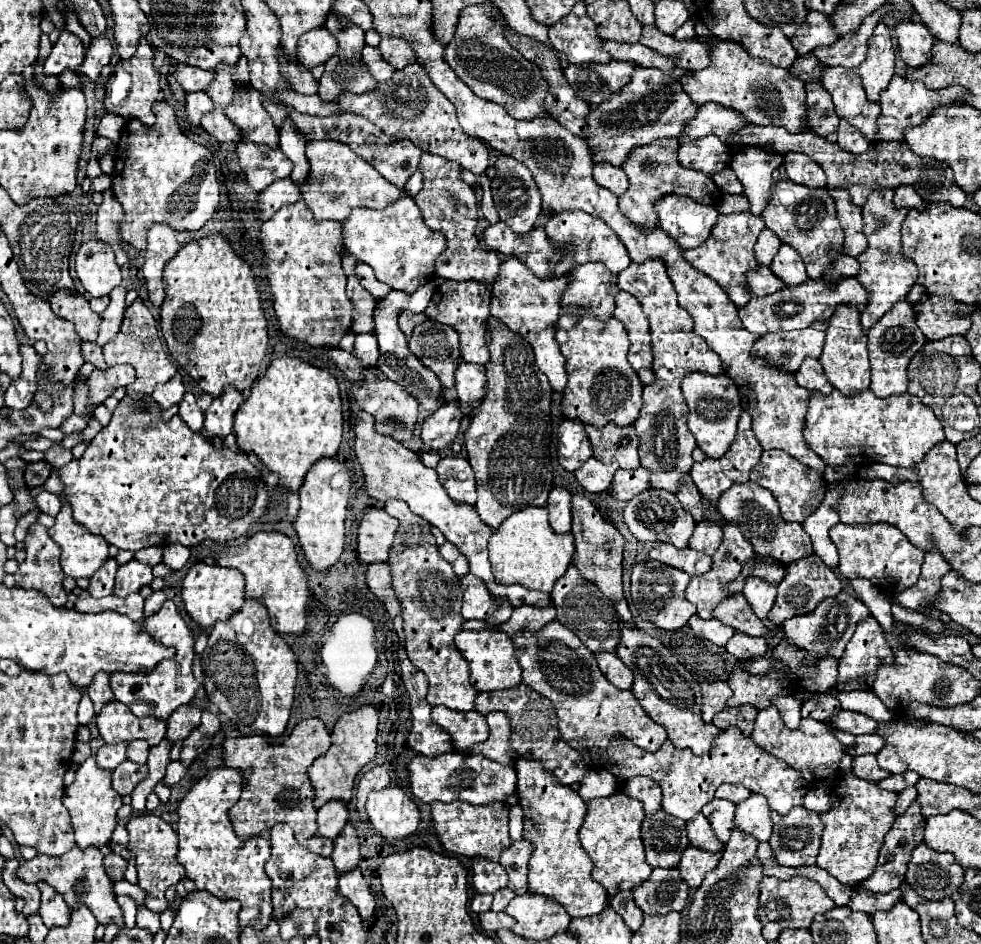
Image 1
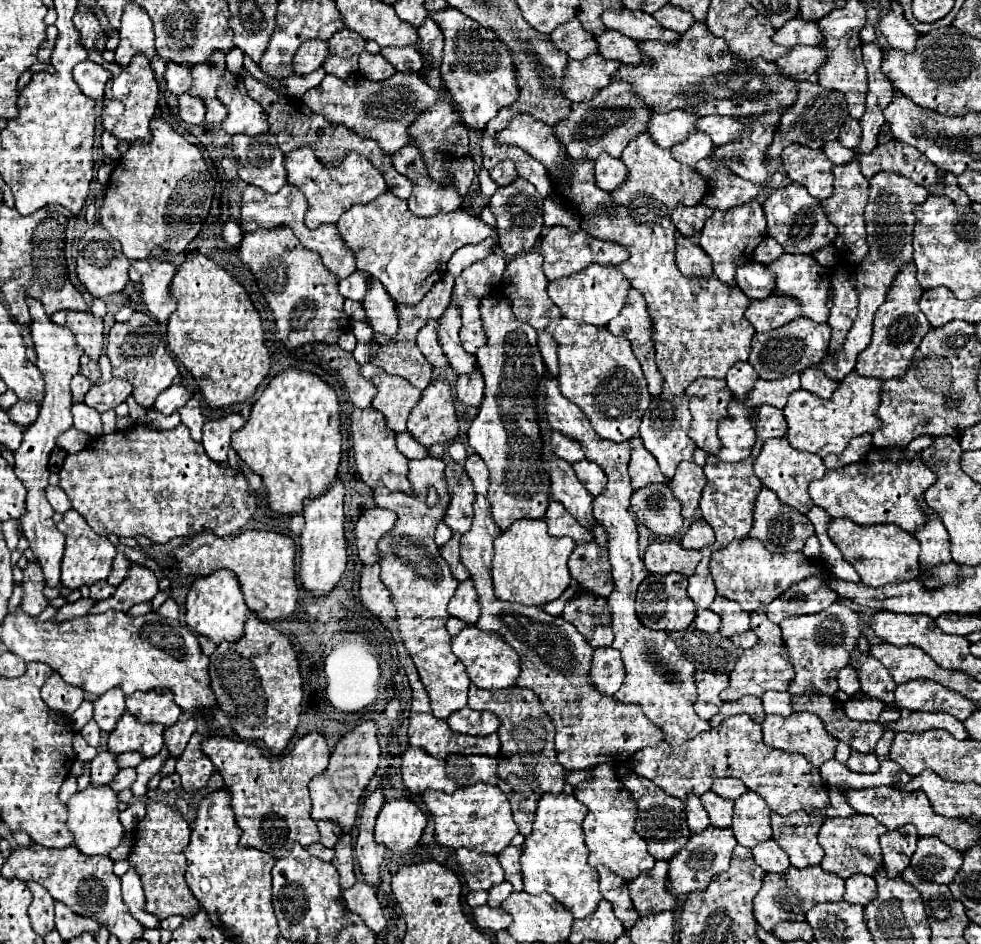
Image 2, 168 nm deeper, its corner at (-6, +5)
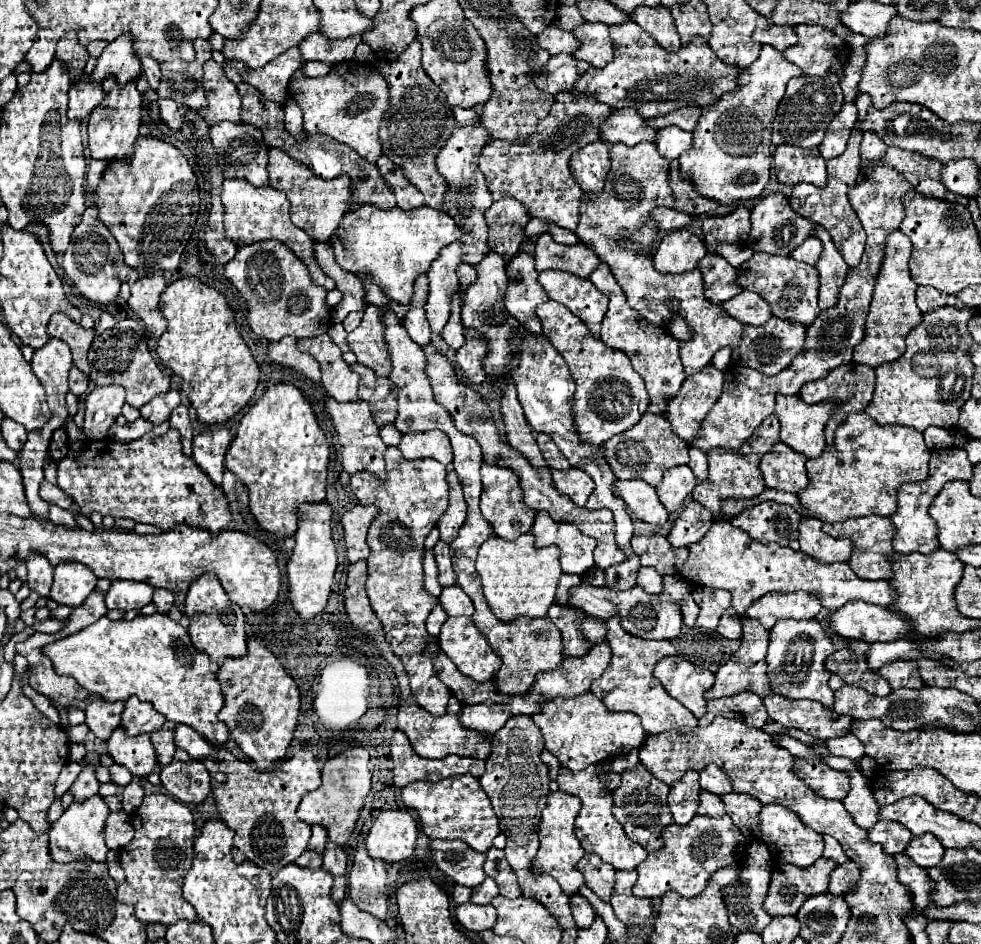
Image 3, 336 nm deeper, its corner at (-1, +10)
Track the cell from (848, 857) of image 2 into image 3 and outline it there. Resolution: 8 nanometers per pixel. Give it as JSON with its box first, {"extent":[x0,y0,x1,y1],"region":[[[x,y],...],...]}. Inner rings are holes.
{"extent":[823,835,849,863],"region":[[[825,835],[823,839],[825,839],[825,851],[823,851],[823,857],[825,857],[825,859],[833,859],[833,861],[837,861],[837,863],[849,861],[849,857],[845,855],[845,851],[841,849],[841,845],[837,845],[837,841],[835,841],[833,837]]]}

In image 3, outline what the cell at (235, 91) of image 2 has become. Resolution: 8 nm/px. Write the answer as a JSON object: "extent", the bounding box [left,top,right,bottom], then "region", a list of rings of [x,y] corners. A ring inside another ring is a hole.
{"extent":[197,59,241,125],"region":[[[209,59],[205,65],[203,75],[203,89],[207,95],[207,105],[197,111],[201,119],[207,121],[207,125],[217,125],[221,121],[239,123],[241,113],[241,99],[237,93],[237,87],[225,77],[219,63]]]}

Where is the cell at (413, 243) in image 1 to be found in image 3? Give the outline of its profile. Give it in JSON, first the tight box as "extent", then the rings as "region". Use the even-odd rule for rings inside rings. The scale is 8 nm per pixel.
{"extent":[329,205,463,305],"region":[[[363,205],[343,217],[329,243],[333,245],[337,263],[343,269],[351,273],[371,273],[387,297],[409,305],[417,275],[427,273],[429,265],[439,257],[439,251],[445,245],[457,241],[461,235],[463,231],[455,225],[455,221],[451,221],[449,215],[427,205],[415,207],[411,211],[403,211],[399,207],[383,211],[375,205]]]}

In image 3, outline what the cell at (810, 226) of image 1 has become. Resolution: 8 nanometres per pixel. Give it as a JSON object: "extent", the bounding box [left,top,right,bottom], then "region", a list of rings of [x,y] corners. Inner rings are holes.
{"extent":[747,193,815,255],"region":[[[771,193],[759,199],[759,203],[751,209],[751,237],[747,239],[747,247],[755,253],[763,251],[769,255],[791,255],[791,251],[811,235],[813,227],[815,223],[803,219],[789,207],[789,201],[783,193]]]}

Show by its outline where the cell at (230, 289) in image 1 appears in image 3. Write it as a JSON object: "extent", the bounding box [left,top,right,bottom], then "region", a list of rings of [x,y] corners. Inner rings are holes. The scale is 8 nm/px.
{"extent":[155,277,259,425],"region":[[[183,277],[167,285],[167,289],[161,293],[159,309],[163,317],[167,319],[167,329],[161,335],[161,339],[157,341],[157,349],[155,349],[157,357],[161,359],[165,367],[173,371],[173,375],[181,379],[181,391],[187,393],[187,399],[191,407],[195,409],[195,417],[199,423],[203,425],[227,423],[251,401],[257,389],[257,383],[259,383],[259,367],[253,361],[249,347],[245,345],[245,341],[241,339],[235,327],[235,317],[233,317],[235,313],[229,309],[227,299],[213,287],[207,287],[197,279]]]}

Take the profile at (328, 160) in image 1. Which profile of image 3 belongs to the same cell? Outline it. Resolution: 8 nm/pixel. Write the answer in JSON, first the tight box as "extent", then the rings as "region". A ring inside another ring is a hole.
{"extent":[269,149,351,239],"region":[[[269,149],[269,185],[287,195],[291,209],[289,217],[295,227],[303,229],[311,239],[329,239],[331,233],[339,227],[351,203],[351,181],[349,177],[337,177],[333,181],[315,177],[311,169],[291,159],[281,149]]]}

